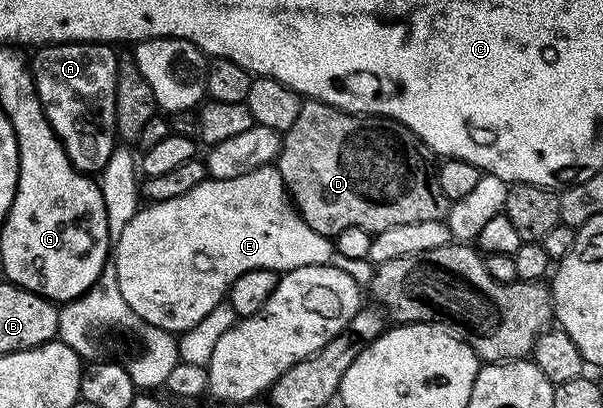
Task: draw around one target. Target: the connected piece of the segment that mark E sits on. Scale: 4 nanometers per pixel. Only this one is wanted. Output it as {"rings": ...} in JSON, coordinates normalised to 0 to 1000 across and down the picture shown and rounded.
{"rings":[[[453,404],[403,424],[403,434],[342,434],[323,463],[303,473],[303,483],[235,505],[212,542],[197,596],[184,615],[206,735],[239,794],[285,816],[330,797],[357,748],[375,740],[390,679],[403,679],[403,669],[416,659],[471,669],[509,650],[544,647],[554,623],[547,578],[522,571],[522,561],[502,542],[479,485],[469,434]]]}

